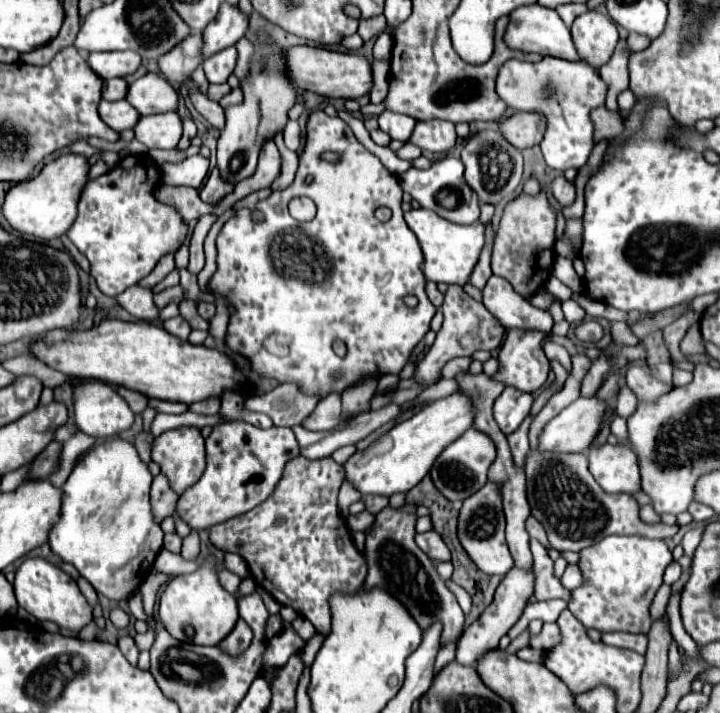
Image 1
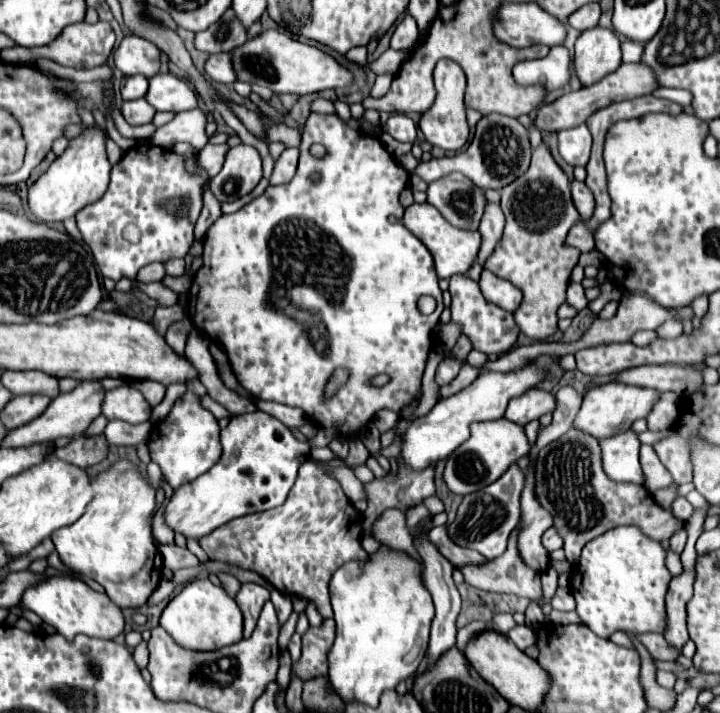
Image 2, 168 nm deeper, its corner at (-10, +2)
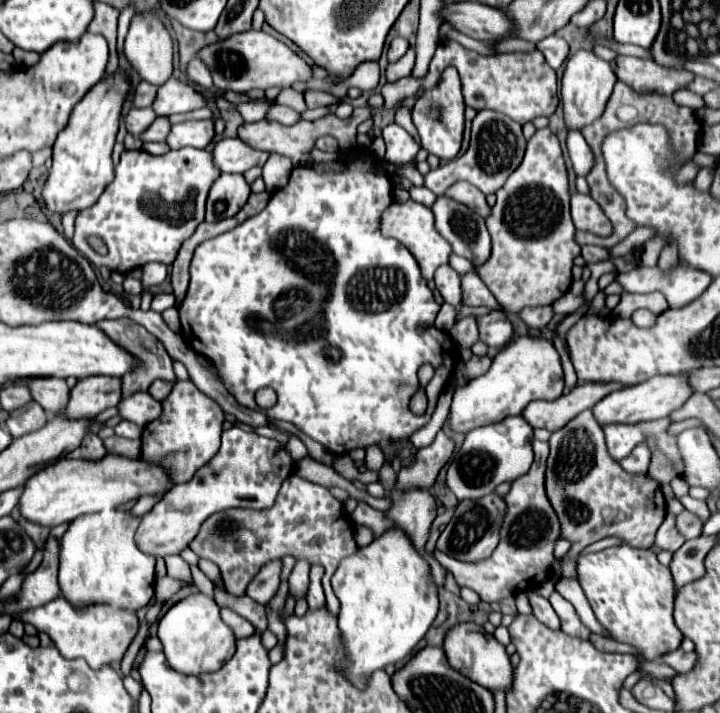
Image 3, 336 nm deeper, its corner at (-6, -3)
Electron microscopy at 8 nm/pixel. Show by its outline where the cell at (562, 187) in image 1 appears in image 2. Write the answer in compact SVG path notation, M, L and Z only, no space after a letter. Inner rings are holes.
M572 181L572 199L574 199L574 205L576 205L582 219L592 217L592 209L596 203L594 203L592 191L586 187L586 183Z

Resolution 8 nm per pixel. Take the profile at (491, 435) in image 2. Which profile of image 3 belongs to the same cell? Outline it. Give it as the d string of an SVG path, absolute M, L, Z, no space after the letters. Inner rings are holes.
M508 416L502 422L474 428L466 434L464 444L452 454L446 484L456 494L458 500L482 498L484 494L494 492L502 482L516 480L520 474L526 474L532 464L532 426L524 422L522 416Z

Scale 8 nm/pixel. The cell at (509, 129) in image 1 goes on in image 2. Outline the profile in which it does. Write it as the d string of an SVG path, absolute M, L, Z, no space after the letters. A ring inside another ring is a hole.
M622 63L618 71L614 71L612 75L604 77L602 81L598 81L592 87L582 87L578 91L566 93L560 99L556 99L554 103L542 105L538 109L538 117L534 121L534 125L538 129L546 129L546 131L562 131L562 129L570 129L576 125L582 125L586 121L588 115L592 115L594 111L606 107L612 101L624 101L624 99L632 99L632 97L642 97L642 95L650 95L652 89L658 89L660 85L656 85L656 77L652 77L652 69L648 69L646 65L640 63Z

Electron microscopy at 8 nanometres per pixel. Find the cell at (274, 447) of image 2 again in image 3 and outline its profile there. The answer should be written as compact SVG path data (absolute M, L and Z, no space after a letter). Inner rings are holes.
M236 426L224 430L218 454L204 468L200 468L190 482L170 488L164 498L142 516L136 532L136 544L152 556L164 558L166 554L180 554L196 538L208 516L230 508L272 508L282 482L292 474L292 470L294 460L286 446L278 440L264 438Z

